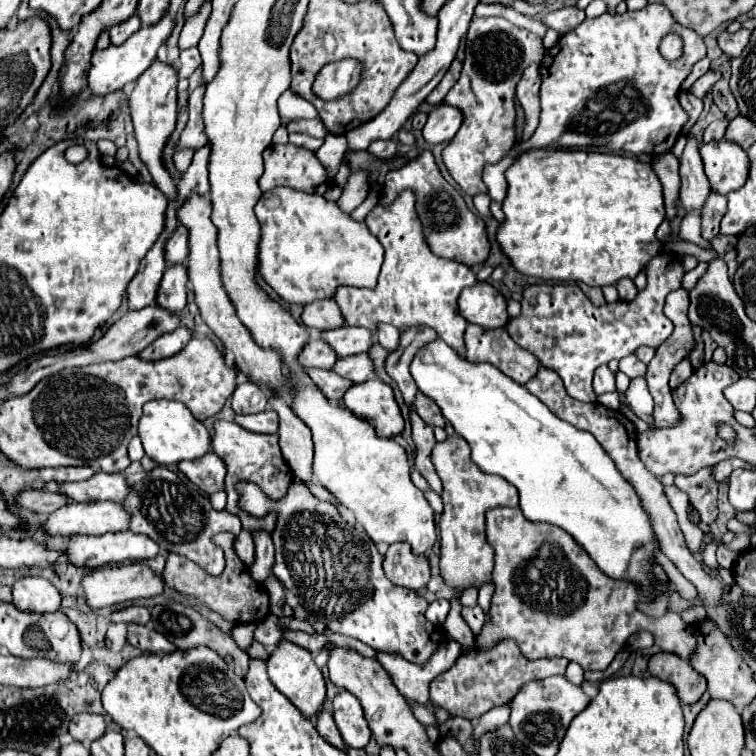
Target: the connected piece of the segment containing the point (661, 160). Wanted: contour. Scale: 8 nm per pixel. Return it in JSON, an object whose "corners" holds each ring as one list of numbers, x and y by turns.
{"corners":[[666,153,664,157,654,157,652,169,654,169,654,173,662,185,666,215,674,217,678,211,678,187,680,187,678,159,672,153]]}

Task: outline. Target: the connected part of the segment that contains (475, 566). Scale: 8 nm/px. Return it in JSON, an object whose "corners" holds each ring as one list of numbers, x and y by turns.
{"corners":[[448,437,432,449,432,463,442,479,444,511,440,515,440,571,444,581,462,591,472,583,480,585,492,577,494,549,486,541,484,513,496,505,518,505,514,485,502,485,502,477,482,473,470,459,470,447,462,437]]}

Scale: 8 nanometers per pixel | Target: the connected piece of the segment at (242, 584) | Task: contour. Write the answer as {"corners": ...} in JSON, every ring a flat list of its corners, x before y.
{"corners":[[220,533,214,539,216,539,216,545,220,545,224,549,224,555,226,555,226,569,222,575,212,577,200,565,196,565,194,561,186,559,186,557,168,555,168,561,166,561,166,567,162,573,164,583,168,583,172,589,180,591,182,595,196,597,200,603,204,603,212,611,220,613,224,619,230,619,236,623,258,623,258,621,266,619,270,613,268,591,264,589,264,585,260,585,252,579,248,567,234,553,234,549,232,549,234,535,232,533]]}

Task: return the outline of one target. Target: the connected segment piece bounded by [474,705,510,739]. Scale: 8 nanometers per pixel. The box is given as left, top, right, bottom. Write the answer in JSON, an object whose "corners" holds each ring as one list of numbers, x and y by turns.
{"corners":[[508,705,490,709,488,713,484,713,484,715,476,721,476,725,474,725,474,737,480,739,482,733,486,733,486,731,490,731,490,729,496,729,496,727,500,727,500,725,504,725,504,723,508,723,508,717,510,717,510,707,508,707]]}

